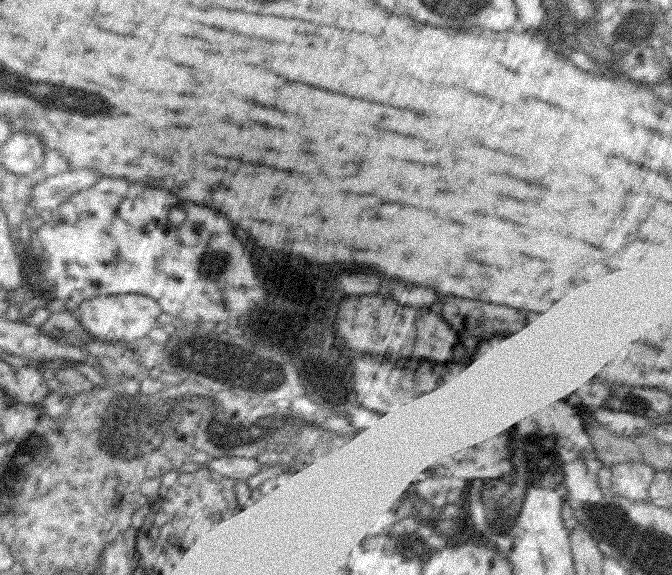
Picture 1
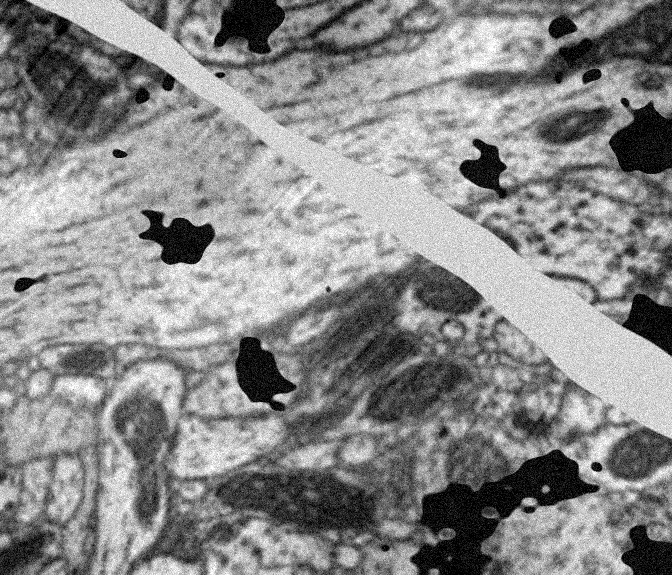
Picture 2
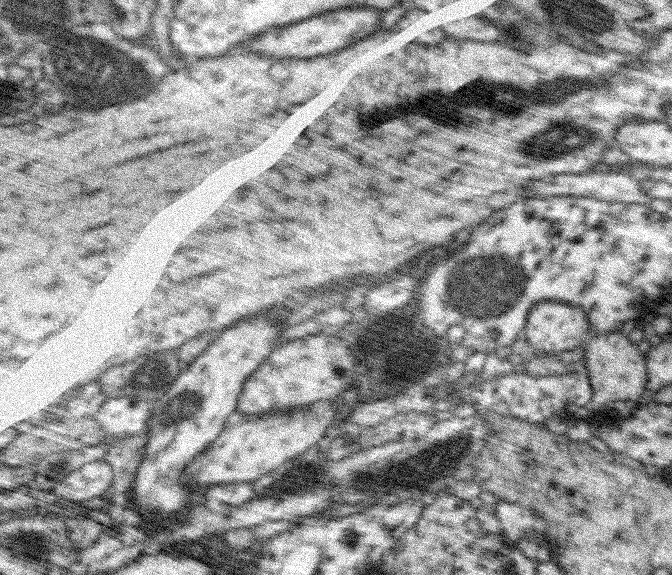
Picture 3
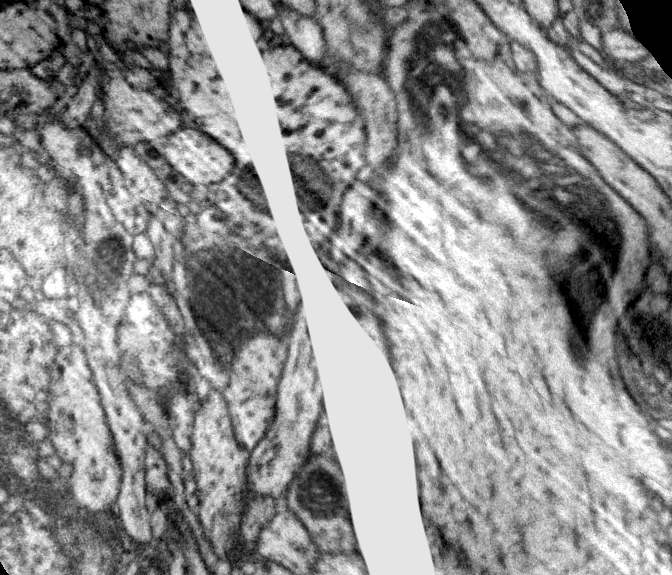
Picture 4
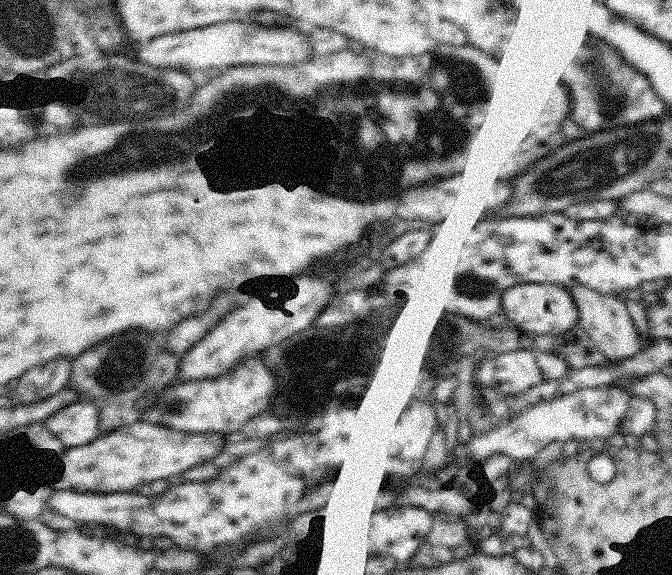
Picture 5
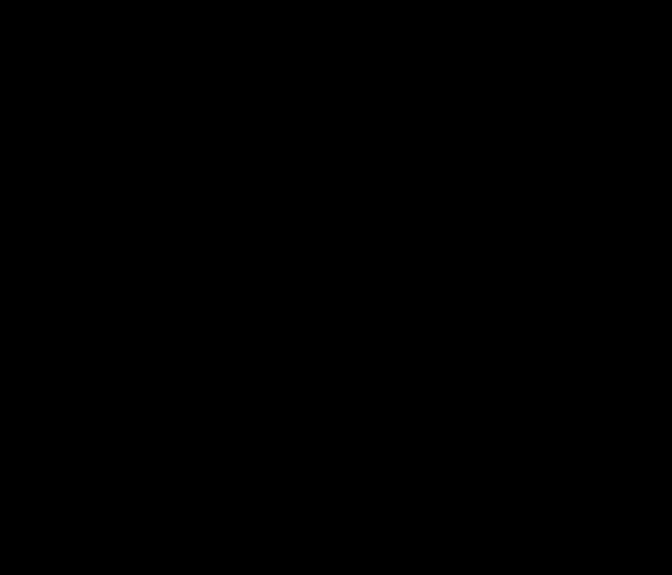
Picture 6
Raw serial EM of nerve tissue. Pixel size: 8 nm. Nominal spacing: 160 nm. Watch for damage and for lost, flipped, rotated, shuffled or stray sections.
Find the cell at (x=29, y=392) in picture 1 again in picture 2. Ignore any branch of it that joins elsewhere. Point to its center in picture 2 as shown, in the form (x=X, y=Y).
(x=581, y=411)

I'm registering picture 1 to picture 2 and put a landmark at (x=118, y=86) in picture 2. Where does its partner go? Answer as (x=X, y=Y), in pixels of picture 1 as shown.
(x=551, y=39)

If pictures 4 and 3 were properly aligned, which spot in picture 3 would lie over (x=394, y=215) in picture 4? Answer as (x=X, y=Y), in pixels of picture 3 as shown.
(x=403, y=237)

